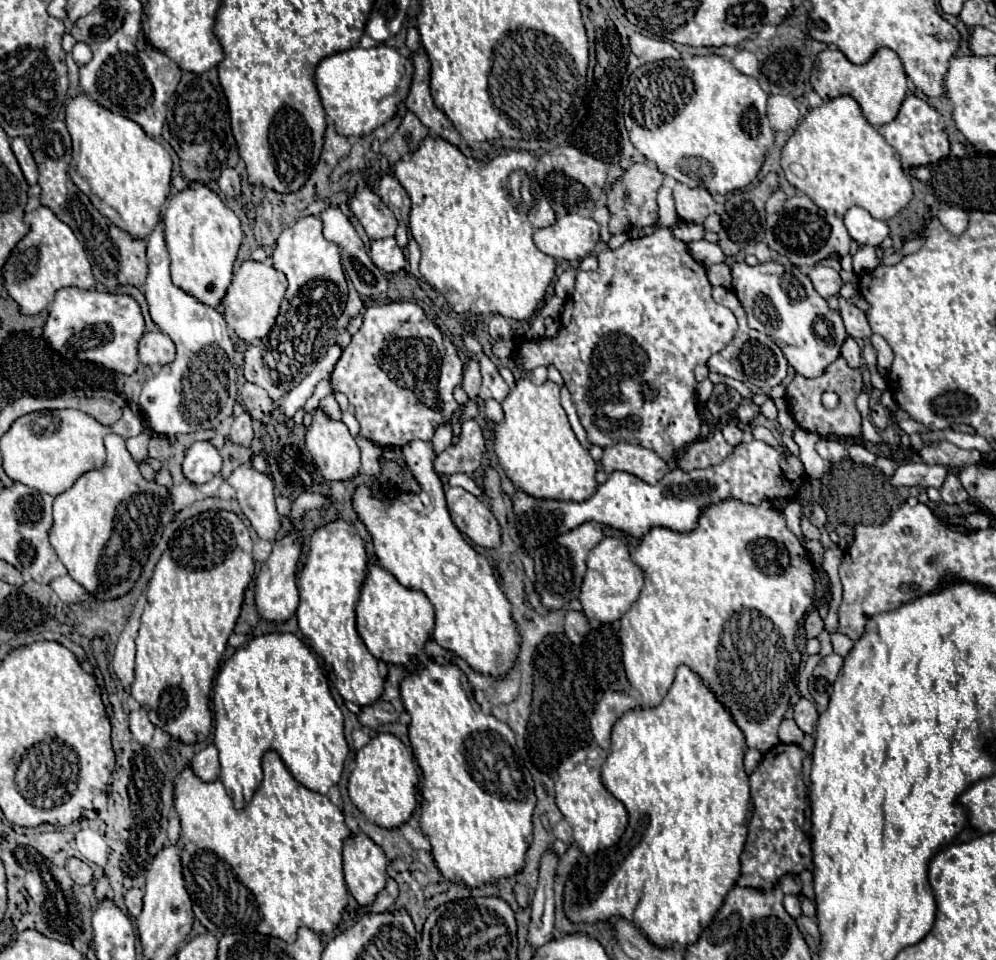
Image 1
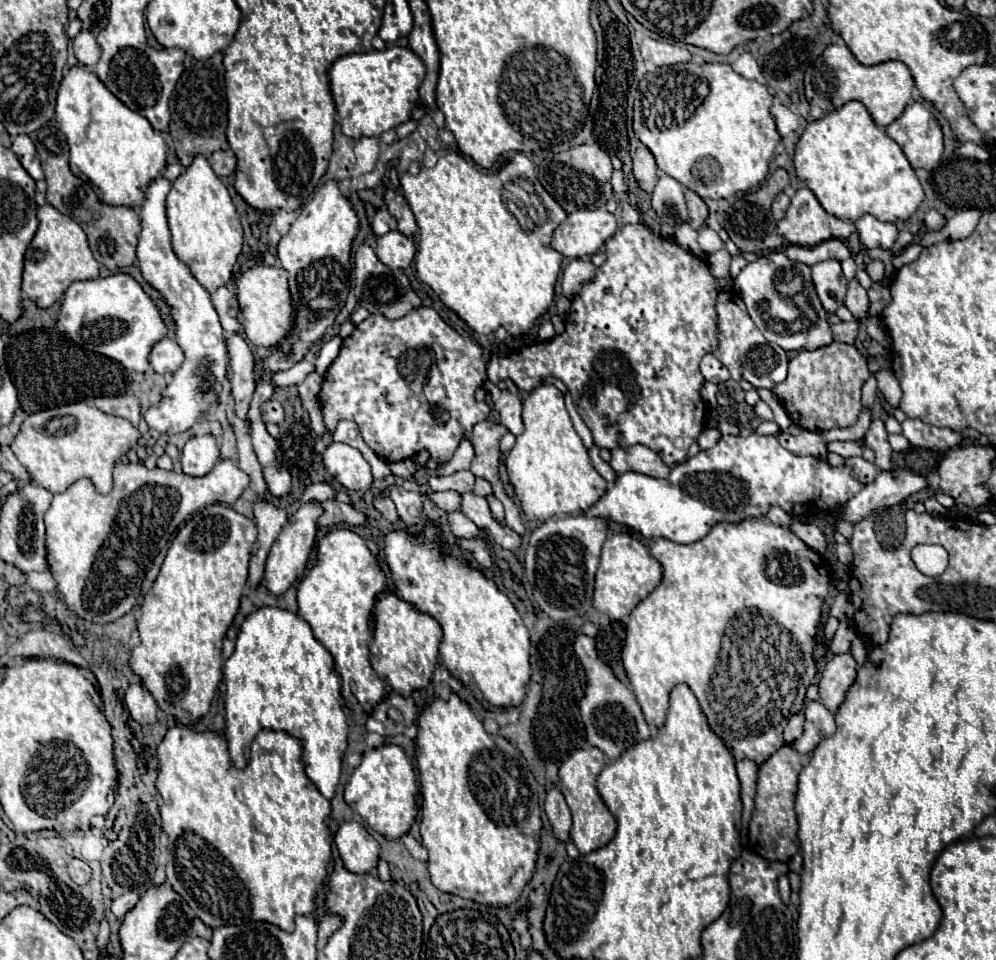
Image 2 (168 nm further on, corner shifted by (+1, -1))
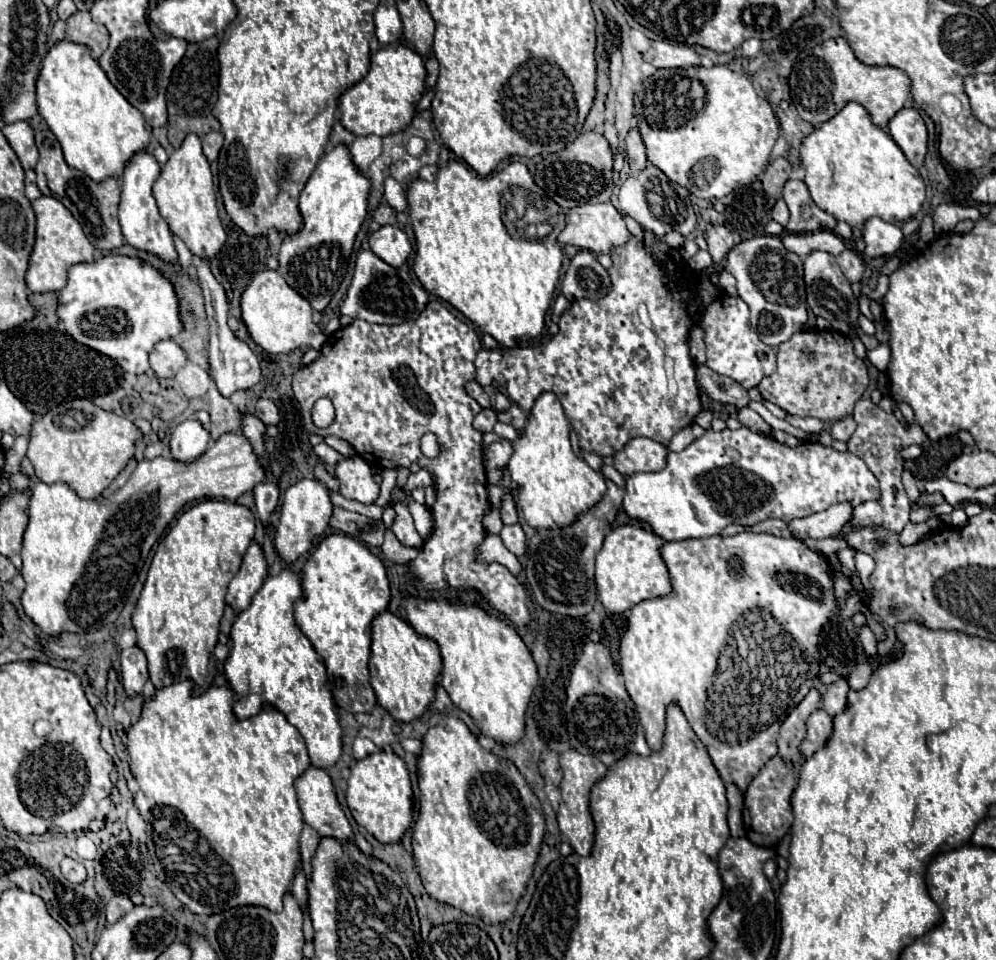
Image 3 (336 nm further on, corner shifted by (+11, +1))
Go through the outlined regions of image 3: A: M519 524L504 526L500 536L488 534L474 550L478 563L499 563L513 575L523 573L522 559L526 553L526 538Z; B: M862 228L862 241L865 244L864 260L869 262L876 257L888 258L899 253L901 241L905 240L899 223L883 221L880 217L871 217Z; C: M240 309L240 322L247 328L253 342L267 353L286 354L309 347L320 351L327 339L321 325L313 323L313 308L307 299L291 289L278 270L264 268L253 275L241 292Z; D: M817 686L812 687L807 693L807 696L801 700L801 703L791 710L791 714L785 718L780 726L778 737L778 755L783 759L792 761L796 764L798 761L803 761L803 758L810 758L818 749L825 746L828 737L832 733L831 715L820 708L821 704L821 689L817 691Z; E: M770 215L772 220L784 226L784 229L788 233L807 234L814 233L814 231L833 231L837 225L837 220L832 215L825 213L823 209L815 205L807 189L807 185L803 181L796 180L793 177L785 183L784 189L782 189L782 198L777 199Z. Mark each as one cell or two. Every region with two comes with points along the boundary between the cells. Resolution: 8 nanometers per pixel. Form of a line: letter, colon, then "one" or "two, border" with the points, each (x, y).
A: two, border (500, 536), (502, 544), (521, 559)
B: one
C: one
D: two, border (819, 707), (805, 720), (805, 734), (797, 747), (803, 757)
E: two, border (782, 197), (789, 213), (784, 226)

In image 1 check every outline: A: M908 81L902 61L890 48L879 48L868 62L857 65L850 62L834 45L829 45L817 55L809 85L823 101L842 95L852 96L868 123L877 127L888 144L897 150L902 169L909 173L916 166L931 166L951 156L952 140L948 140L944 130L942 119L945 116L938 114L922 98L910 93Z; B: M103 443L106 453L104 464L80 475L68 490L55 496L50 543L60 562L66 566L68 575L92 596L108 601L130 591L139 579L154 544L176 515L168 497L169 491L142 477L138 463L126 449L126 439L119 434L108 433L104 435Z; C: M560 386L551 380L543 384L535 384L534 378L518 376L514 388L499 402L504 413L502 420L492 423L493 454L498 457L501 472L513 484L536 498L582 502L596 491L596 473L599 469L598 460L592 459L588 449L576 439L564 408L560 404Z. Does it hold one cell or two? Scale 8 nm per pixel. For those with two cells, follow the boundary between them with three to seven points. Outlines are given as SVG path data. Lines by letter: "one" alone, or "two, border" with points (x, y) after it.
A: two, border (908, 91), (901, 101), (895, 116), (890, 121), (877, 127)
B: one
C: one

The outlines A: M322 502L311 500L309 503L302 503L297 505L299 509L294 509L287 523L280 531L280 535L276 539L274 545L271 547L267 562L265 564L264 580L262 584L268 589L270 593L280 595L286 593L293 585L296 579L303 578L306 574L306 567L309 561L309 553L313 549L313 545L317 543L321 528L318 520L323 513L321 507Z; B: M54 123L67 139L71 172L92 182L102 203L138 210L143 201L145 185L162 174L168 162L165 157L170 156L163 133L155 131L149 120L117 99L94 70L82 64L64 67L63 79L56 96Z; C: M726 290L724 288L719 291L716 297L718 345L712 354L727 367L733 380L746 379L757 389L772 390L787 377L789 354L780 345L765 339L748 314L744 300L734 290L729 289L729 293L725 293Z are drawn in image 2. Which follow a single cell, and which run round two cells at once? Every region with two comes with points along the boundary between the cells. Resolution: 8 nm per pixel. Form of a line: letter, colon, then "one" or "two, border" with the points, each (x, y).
A: one
B: one
C: one

